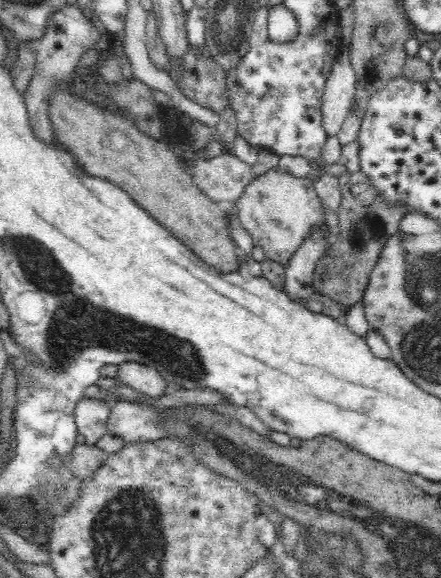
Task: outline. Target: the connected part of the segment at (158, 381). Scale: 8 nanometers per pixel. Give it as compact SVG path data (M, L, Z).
M136 361L118 365L117 379L151 398L160 398L169 387L166 379L153 367Z

